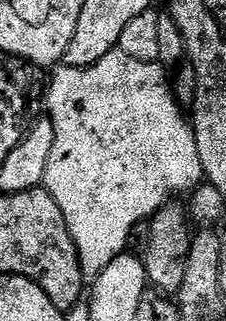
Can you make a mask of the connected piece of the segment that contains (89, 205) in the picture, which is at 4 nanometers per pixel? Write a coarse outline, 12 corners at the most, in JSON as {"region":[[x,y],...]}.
{"region":[[158,63],[53,68],[42,181],[83,276],[203,182]]}

